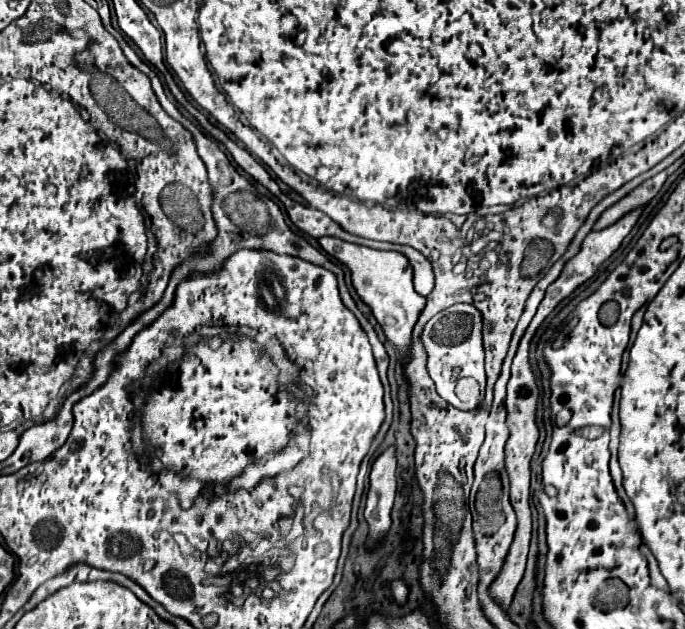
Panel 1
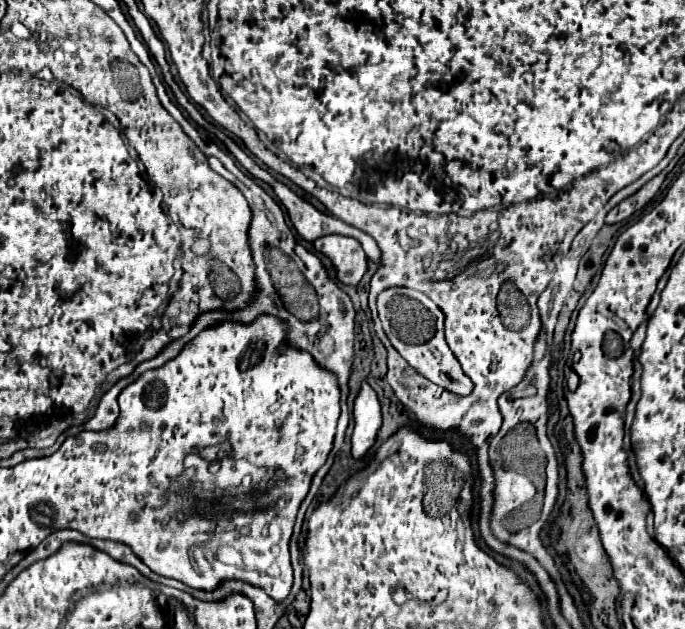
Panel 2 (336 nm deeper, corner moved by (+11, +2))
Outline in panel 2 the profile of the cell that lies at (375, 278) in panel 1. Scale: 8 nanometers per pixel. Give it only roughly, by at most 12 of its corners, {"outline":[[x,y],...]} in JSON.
{"outline":[[324,235],[314,247],[334,263],[338,279],[356,287],[368,259],[352,237]]}

